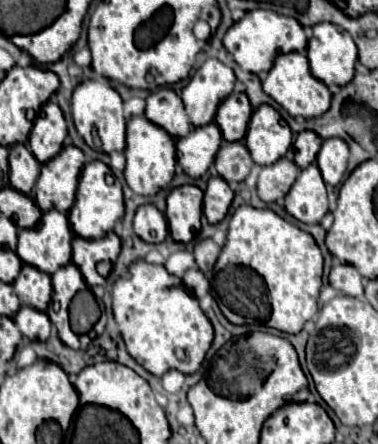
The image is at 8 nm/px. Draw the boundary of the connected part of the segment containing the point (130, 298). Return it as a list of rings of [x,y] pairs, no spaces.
[[[135,261],[131,265],[131,279],[119,279],[113,285],[111,297],[113,297],[115,321],[117,321],[121,337],[125,339],[127,351],[149,373],[161,377],[171,369],[177,369],[181,373],[195,373],[201,367],[205,353],[209,351],[213,343],[213,326],[209,323],[207,315],[201,311],[199,301],[187,291],[181,279],[177,279],[175,275],[169,275],[163,265]]]

